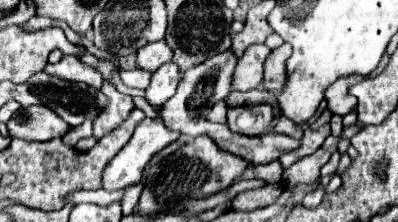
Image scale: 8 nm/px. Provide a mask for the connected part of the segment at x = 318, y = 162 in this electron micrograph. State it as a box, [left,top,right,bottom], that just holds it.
[282,136,336,188]

